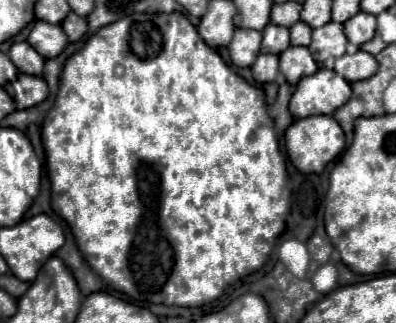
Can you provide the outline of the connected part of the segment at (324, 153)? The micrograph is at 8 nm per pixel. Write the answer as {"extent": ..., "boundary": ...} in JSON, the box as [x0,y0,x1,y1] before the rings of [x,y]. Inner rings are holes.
{"extent":[285,115,345,173],"boundary":[[[313,115],[305,119],[295,119],[293,125],[285,131],[285,149],[289,161],[301,173],[321,173],[327,163],[339,157],[345,149],[345,135],[339,123],[331,115]]]}

